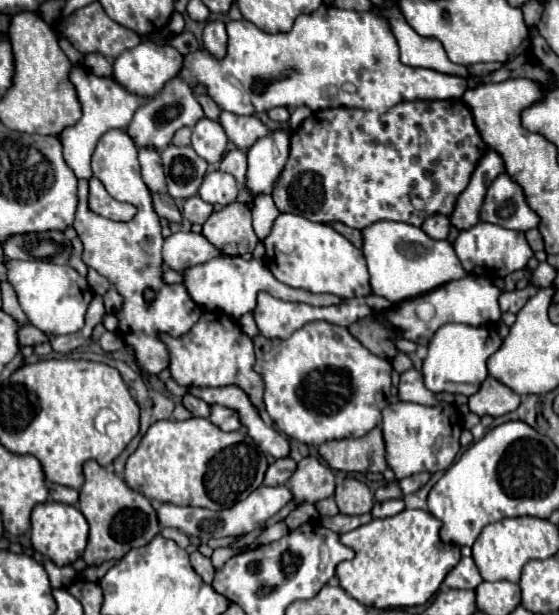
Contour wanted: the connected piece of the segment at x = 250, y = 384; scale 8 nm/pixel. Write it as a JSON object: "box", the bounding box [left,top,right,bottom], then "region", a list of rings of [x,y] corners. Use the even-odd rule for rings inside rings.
{"box":[166,313,262,407],"region":[[[202,313],[206,319],[198,319],[198,323],[192,327],[192,335],[182,335],[178,339],[166,337],[166,347],[170,353],[170,375],[178,385],[184,387],[226,387],[226,385],[238,385],[244,389],[250,397],[250,401],[256,407],[262,405],[262,379],[260,375],[252,369],[254,365],[254,349],[252,349],[252,339],[240,329],[236,323],[234,331],[234,321],[224,315],[224,313]],[[196,331],[210,331],[208,335],[196,333]]]}

